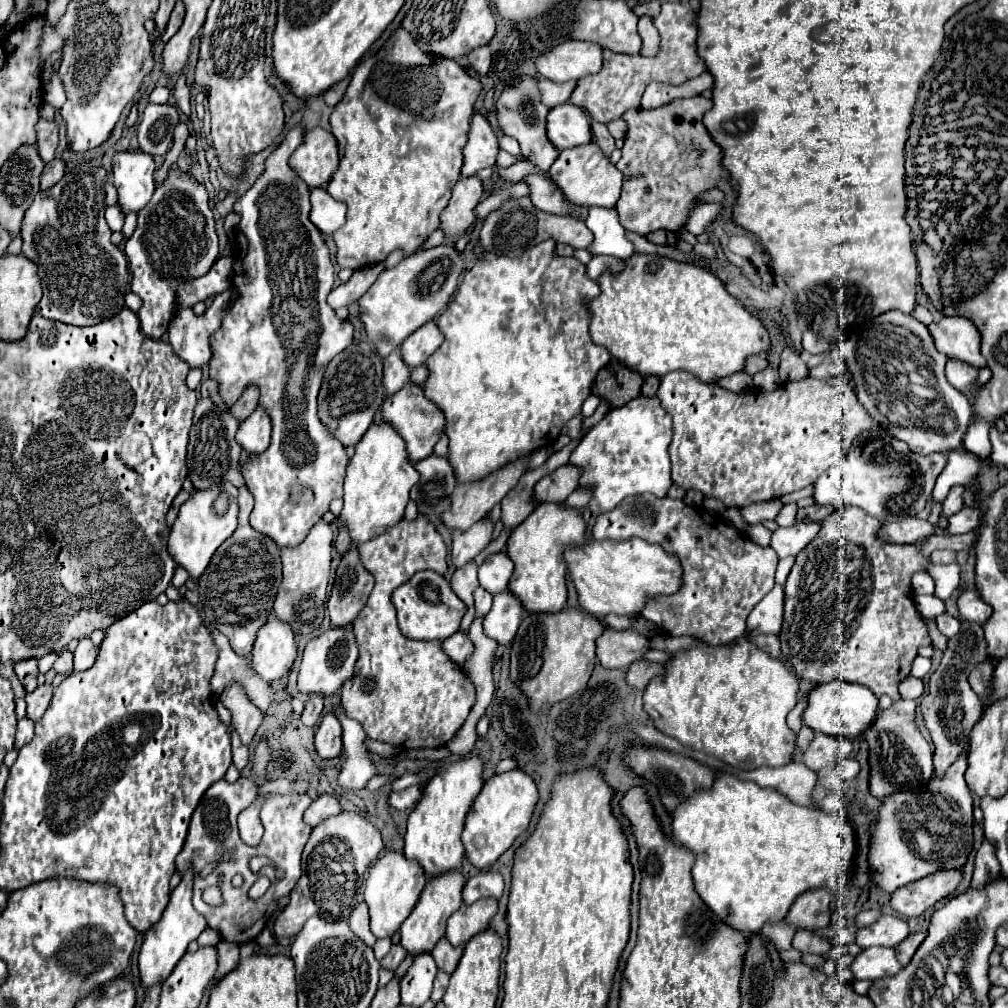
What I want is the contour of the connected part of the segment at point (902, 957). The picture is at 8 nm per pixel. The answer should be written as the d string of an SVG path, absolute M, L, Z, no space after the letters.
M913 932L913 934L909 934L903 942L899 942L899 944L895 946L897 960L899 960L903 966L911 962L913 954L917 952L917 948L919 948L919 946L921 946L921 942L925 940L925 936L927 936L927 932Z

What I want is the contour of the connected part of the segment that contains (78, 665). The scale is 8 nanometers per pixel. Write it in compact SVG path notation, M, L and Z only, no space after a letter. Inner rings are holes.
M83 638L75 652L73 652L73 662L75 662L75 672L81 672L81 670L89 670L93 664L95 664L95 658L97 658L97 648L93 646L93 642L89 638Z

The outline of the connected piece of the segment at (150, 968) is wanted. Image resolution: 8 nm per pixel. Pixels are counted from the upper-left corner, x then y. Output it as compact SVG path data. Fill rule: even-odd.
M185 872L185 878L181 880L181 884L171 892L171 900L163 912L163 918L149 932L145 932L145 940L139 950L139 974L145 988L161 984L171 974L175 964L183 958L189 942L197 940L197 936L207 928L205 916L201 916L191 904L191 894L193 894L191 876L193 876L191 872Z

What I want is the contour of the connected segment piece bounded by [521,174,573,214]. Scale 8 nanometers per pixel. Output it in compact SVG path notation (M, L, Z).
M529 174L521 182L529 186L529 198L535 208L549 214L571 214L573 206L565 204L563 192L543 174Z

